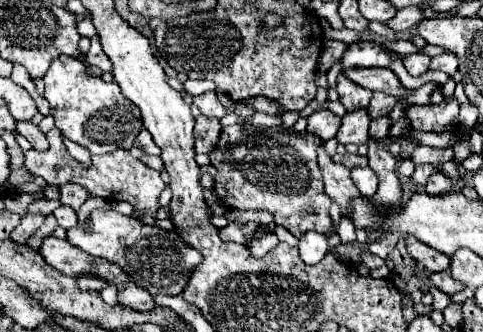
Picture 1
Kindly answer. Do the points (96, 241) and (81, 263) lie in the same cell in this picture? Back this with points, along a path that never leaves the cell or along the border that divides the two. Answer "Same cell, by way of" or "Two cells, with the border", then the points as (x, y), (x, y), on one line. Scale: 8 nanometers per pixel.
Two cells, with the border (66, 239), (71, 245), (78, 247), (81, 251), (85, 251), (86, 254), (117, 264), (125, 273), (129, 274), (130, 282)

